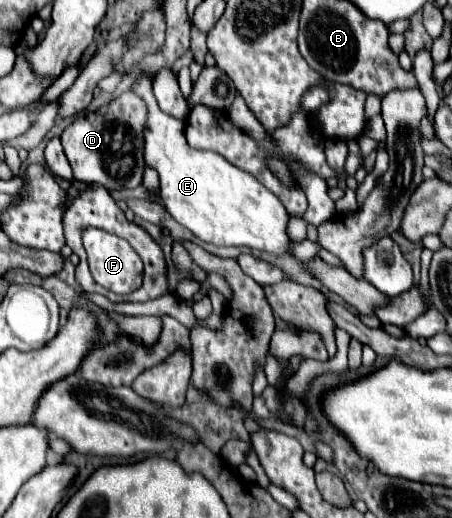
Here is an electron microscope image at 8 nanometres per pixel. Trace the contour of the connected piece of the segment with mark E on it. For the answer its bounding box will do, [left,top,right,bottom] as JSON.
[131,75,289,255]

